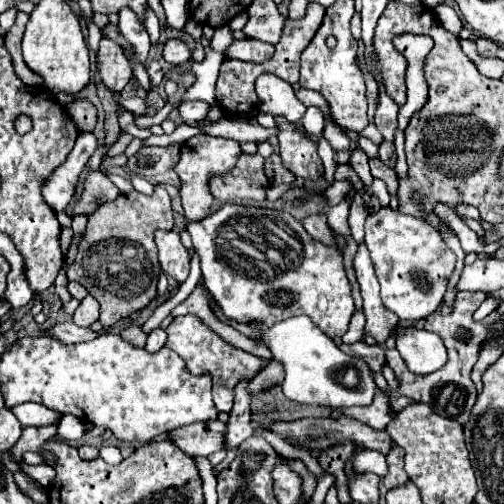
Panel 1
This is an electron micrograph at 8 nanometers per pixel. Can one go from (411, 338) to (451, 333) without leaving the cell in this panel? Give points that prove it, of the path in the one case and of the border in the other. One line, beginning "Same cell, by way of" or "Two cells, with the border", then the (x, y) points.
Two cells, with the border (395, 348), (400, 352), (408, 368), (414, 374), (433, 374), (435, 371), (440, 370), (440, 368), (445, 367), (447, 348), (441, 335), (425, 329)

